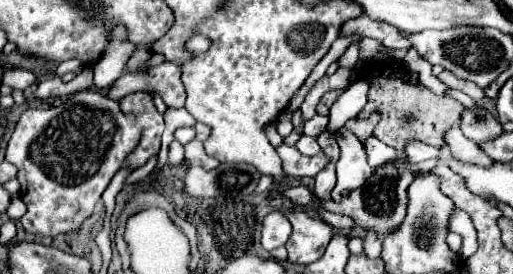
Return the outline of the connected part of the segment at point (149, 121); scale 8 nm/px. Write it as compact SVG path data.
M146 91L130 93L122 97L120 105L124 107L124 111L136 115L136 119L142 123L142 129L144 129L136 151L132 151L132 155L128 155L126 159L126 163L132 169L136 169L136 167L142 167L152 155L158 153L165 123L162 114L154 107L152 97Z

